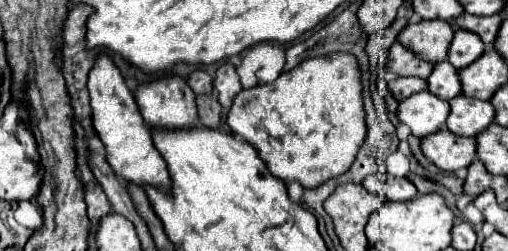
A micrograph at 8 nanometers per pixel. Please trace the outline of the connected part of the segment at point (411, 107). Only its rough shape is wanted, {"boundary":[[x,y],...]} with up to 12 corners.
{"boundary":[[425,90],[401,100],[397,118],[423,138],[445,124],[449,106]]}

